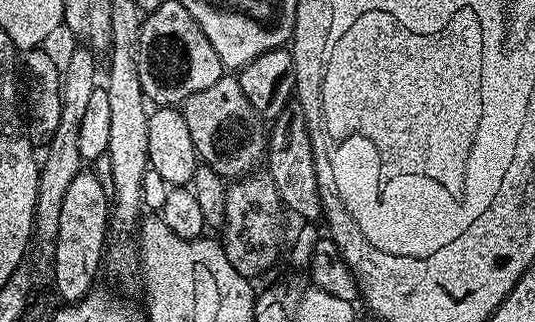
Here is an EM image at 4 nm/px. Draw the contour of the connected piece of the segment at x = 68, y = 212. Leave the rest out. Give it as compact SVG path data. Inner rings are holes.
M83 171L76 175L76 179L72 179L68 191L64 191L64 208L60 210L60 231L56 242L58 277L62 280L58 289L70 303L85 297L95 288L94 276L98 268L104 265L104 254L108 249L106 224L112 221L112 201L104 181L103 185L96 174Z

